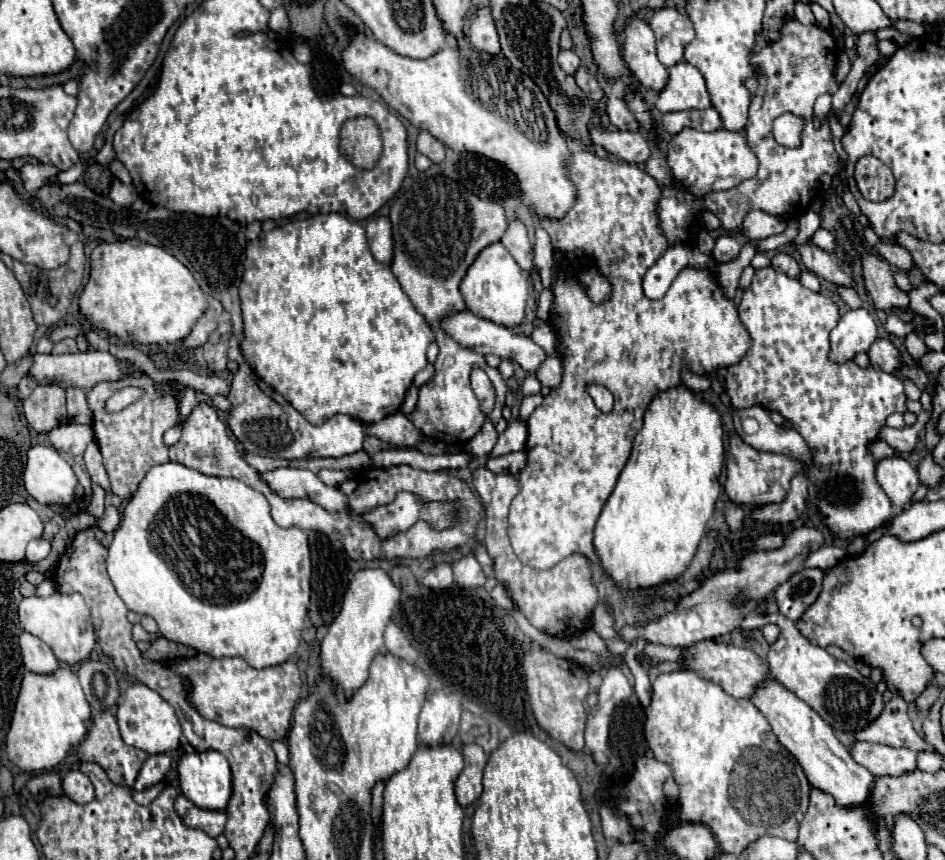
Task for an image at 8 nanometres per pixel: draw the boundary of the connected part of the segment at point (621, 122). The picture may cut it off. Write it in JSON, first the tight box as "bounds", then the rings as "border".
{"bounds":[607,98,639,130],"border":[[[607,98],[607,116],[611,120],[613,126],[617,126],[619,130],[639,130],[639,124],[635,120],[635,116],[627,110],[627,104],[621,98]]]}

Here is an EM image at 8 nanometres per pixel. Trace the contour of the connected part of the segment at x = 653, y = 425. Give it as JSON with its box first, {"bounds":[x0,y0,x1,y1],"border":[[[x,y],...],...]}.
{"bounds":[595,386,723,590],"border":[[[677,386],[651,402],[633,452],[595,524],[595,554],[619,590],[659,588],[689,568],[715,510],[723,452],[719,414],[693,390]]]}

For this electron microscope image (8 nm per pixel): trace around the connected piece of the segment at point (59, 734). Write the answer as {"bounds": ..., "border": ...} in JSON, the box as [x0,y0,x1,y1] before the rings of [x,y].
{"bounds":[5,668,91,772],"border":[[[59,668],[51,676],[25,672],[15,714],[5,738],[7,758],[27,772],[51,770],[71,752],[71,748],[85,740],[89,718],[91,708],[85,700],[77,674],[67,668]]]}

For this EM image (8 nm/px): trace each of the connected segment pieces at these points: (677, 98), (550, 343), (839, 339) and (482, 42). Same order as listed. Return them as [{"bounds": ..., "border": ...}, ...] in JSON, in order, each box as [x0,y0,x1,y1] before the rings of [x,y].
[{"bounds":[655,62,711,112],"border":[[[679,62],[669,68],[667,86],[655,96],[655,108],[665,112],[677,110],[705,110],[711,106],[709,92],[705,88],[705,78],[689,62]]]},{"bounds":[531,324,557,356],"border":[[[549,324],[535,328],[533,334],[531,334],[531,338],[533,338],[535,344],[539,344],[547,354],[551,354],[551,356],[557,354],[557,352],[555,352],[555,334],[551,332],[551,326],[549,326]]]},{"bounds":[829,308,877,364],"border":[[[867,308],[849,310],[829,334],[829,360],[843,364],[859,352],[867,352],[877,338],[877,324]]]},{"bounds":[467,8,501,56],"border":[[[489,8],[477,10],[475,18],[469,22],[467,38],[471,40],[471,44],[479,52],[487,52],[491,56],[499,56],[501,54],[497,30],[495,30],[495,22],[491,20],[491,10]]]}]

